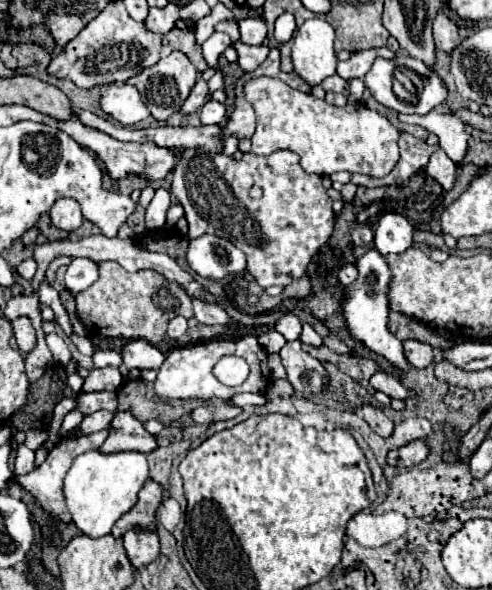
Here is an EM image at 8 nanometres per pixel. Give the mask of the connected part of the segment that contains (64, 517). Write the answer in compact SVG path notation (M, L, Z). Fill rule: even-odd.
M60 440L46 456L46 460L40 464L40 468L32 470L30 474L16 476L16 482L30 492L36 502L42 506L44 512L60 518L62 522L70 522L70 514L64 504L62 494L62 480L66 472L70 470L70 464L74 460L64 460L64 440Z

